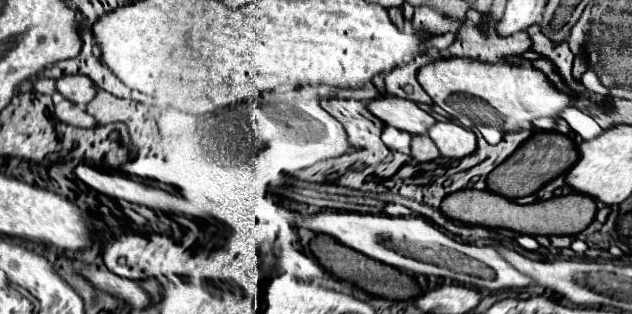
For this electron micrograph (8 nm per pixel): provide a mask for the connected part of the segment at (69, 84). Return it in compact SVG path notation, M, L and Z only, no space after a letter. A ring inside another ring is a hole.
M62 76L56 80L56 90L70 102L86 106L94 98L96 88L86 76Z

